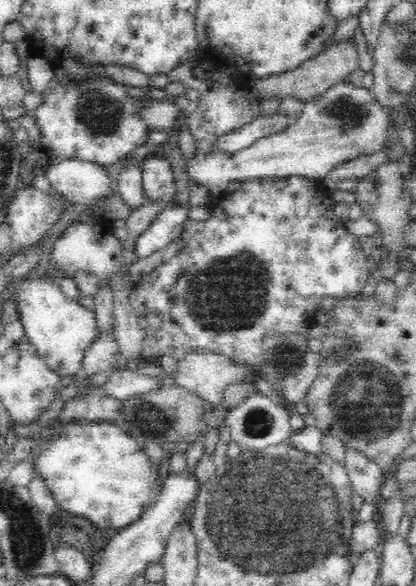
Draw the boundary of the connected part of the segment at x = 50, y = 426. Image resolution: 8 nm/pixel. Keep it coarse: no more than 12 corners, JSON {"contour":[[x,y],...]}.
{"contour":[[29,419],[25,464],[61,508],[120,528],[159,490],[115,424]]}

